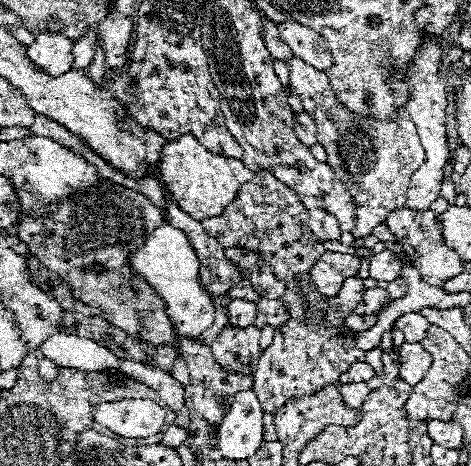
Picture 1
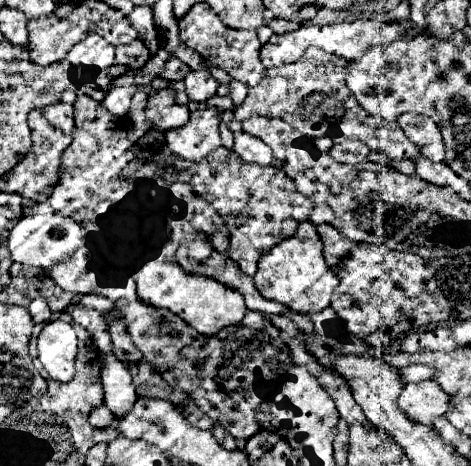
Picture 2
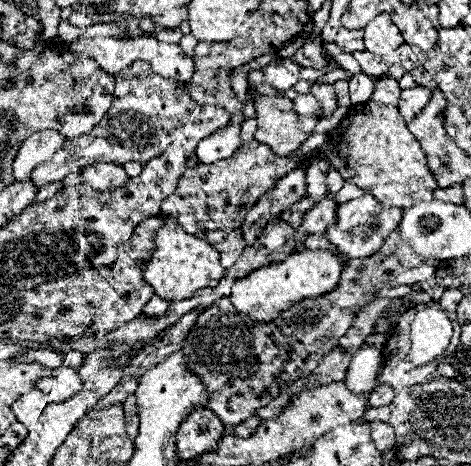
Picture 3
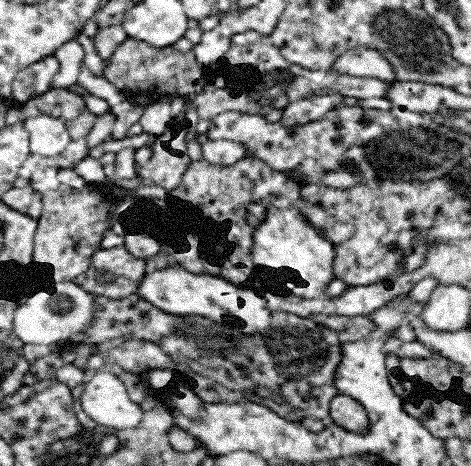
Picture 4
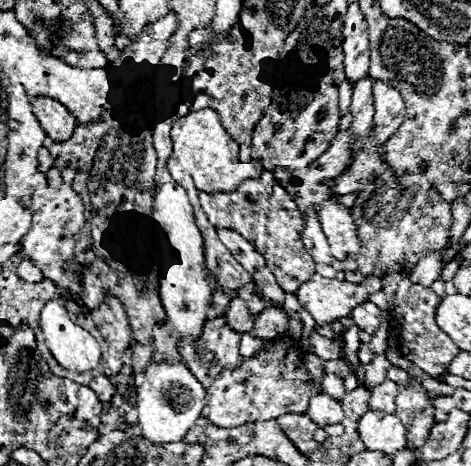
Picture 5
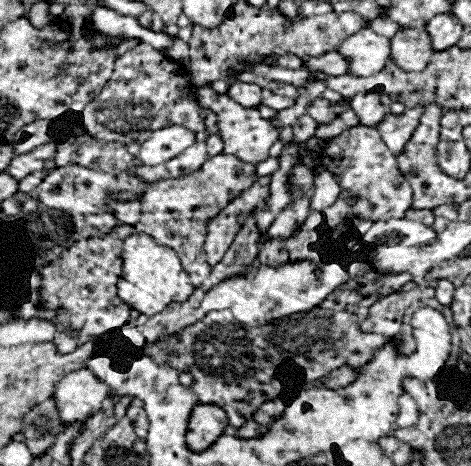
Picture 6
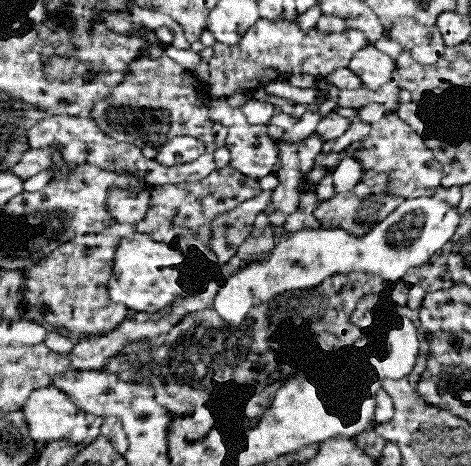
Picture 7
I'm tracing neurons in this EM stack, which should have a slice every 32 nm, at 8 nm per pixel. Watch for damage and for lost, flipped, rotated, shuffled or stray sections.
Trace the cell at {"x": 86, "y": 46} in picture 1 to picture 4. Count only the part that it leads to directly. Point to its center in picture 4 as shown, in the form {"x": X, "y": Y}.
{"x": 421, "y": 290}

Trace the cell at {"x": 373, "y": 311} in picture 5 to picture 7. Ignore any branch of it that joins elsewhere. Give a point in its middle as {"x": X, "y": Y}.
{"x": 258, "y": 112}

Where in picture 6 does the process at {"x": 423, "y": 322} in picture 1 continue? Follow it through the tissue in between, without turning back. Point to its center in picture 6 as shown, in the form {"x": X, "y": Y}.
{"x": 331, "y": 64}

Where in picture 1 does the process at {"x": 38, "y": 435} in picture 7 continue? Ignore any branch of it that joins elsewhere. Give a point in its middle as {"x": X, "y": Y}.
{"x": 50, "y": 55}

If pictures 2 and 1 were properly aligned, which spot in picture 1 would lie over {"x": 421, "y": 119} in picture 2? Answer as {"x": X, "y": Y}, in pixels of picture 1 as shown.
{"x": 322, "y": 46}

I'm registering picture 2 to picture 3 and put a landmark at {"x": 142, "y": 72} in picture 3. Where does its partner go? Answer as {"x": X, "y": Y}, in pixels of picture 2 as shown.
{"x": 312, "y": 58}

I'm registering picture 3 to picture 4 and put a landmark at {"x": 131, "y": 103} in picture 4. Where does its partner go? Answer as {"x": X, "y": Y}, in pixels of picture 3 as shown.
{"x": 301, "y": 47}

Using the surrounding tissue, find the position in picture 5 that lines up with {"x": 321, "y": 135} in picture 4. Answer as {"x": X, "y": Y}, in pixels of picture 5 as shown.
{"x": 294, "y": 156}

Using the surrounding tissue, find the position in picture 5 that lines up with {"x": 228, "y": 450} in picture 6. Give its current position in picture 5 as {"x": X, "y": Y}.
{"x": 31, "y": 132}

